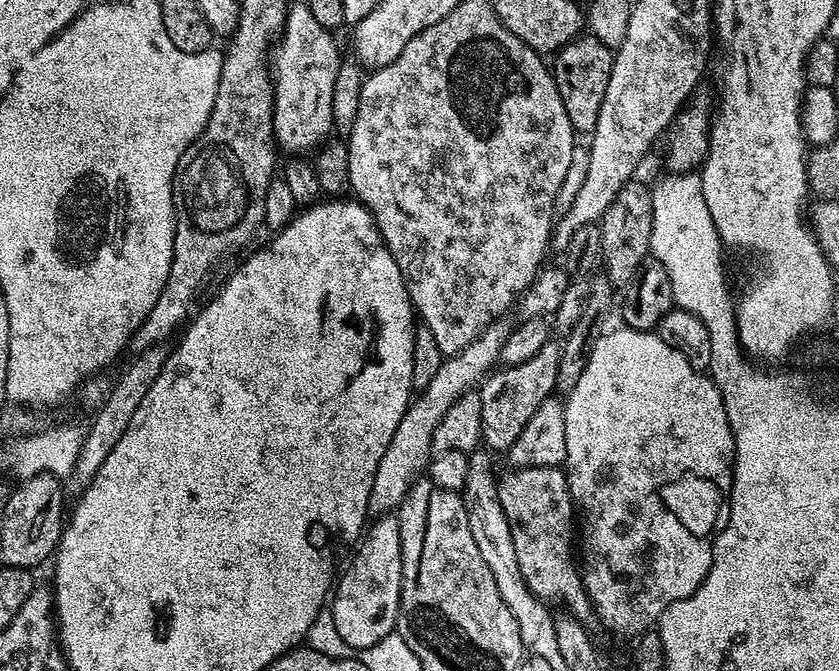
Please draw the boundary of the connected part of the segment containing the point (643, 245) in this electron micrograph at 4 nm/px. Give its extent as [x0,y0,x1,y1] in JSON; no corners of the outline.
[598,178,654,290]

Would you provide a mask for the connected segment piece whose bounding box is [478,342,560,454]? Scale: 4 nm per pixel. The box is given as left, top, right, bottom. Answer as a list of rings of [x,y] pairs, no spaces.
[[[549,342],[534,354],[534,358],[526,358],[521,364],[511,364],[493,371],[479,385],[478,395],[482,402],[482,444],[485,449],[496,454],[507,453],[514,442],[518,442],[522,430],[530,418],[534,418],[538,406],[546,402],[557,391],[556,379],[560,365],[560,344]]]

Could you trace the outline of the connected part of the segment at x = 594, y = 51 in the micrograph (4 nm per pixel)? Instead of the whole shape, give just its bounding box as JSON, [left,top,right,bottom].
[550,34,613,134]

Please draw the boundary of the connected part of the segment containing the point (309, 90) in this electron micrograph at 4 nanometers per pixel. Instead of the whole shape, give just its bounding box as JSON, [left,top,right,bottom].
[270,3,342,154]

